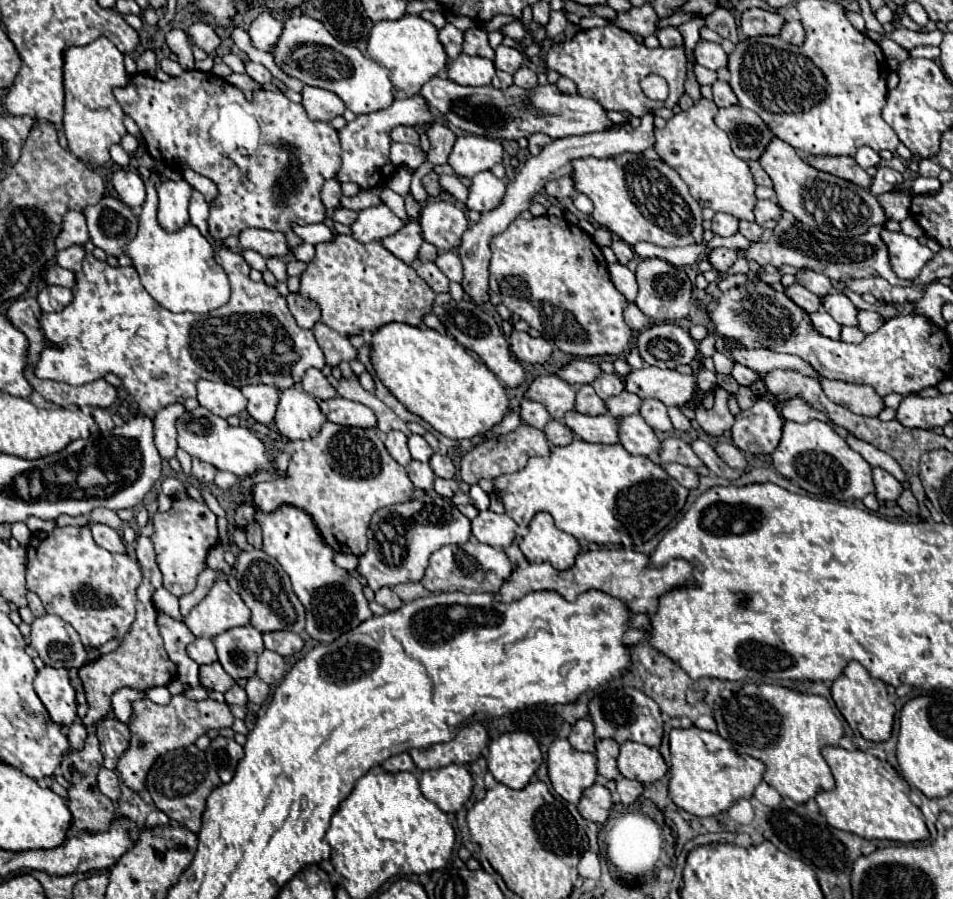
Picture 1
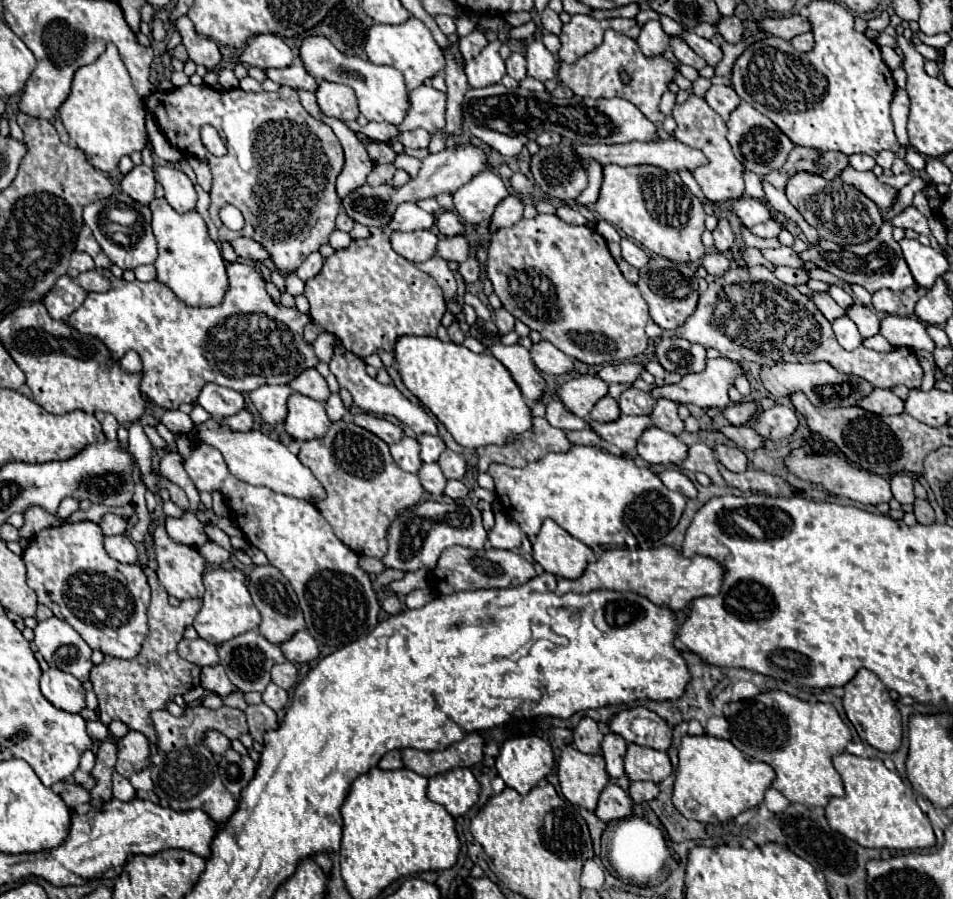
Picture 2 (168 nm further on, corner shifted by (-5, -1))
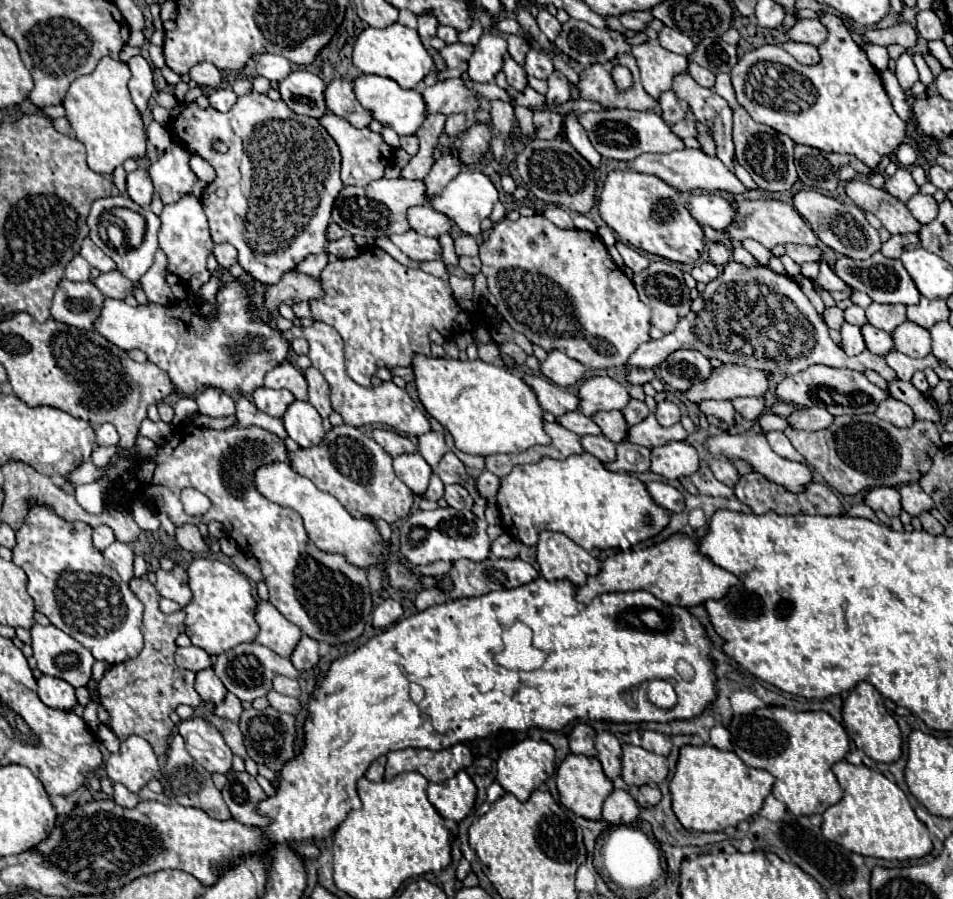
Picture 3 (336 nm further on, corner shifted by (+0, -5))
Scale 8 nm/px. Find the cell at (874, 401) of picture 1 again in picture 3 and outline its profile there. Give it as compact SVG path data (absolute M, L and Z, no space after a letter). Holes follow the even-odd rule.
M886 398L884 402L880 402L876 408L876 416L880 420L886 420L886 422L898 426L898 428L910 428L916 420L912 408L900 400L894 400L894 398Z

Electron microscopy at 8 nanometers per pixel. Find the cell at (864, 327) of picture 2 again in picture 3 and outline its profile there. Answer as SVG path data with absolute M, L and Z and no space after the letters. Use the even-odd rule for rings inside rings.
M866 324L866 326L862 326L862 336L864 336L864 340L866 340L868 350L870 350L872 354L876 354L876 356L886 356L888 352L894 350L894 340L892 340L892 336L890 336L888 332L884 332L884 330L878 330L878 328Z

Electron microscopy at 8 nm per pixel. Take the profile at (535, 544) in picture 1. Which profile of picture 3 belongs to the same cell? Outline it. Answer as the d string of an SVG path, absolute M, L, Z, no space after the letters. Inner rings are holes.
M540 532L536 548L540 574L546 580L570 580L572 584L580 586L588 576L600 572L600 562L560 532Z

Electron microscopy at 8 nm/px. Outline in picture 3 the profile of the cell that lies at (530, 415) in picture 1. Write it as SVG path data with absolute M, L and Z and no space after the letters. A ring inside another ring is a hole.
M568 412L568 414L558 418L558 424L562 424L564 428L568 428L568 430L580 434L580 436L584 436L584 434L596 434L598 436L598 434L602 434L600 428L596 426L596 422L592 418L586 418L582 412Z

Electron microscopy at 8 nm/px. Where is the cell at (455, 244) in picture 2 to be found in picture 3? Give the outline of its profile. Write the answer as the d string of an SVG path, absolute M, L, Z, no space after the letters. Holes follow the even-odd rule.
M460 234L454 240L454 244L456 244L456 254L458 256L478 256L478 244L476 244L476 240L472 236Z

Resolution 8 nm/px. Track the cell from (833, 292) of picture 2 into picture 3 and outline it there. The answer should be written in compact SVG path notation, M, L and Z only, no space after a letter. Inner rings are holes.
M850 306L844 310L844 316L846 316L846 322L848 324L854 324L854 326L864 326L868 320L866 320L866 314L864 314L864 308L860 306Z

